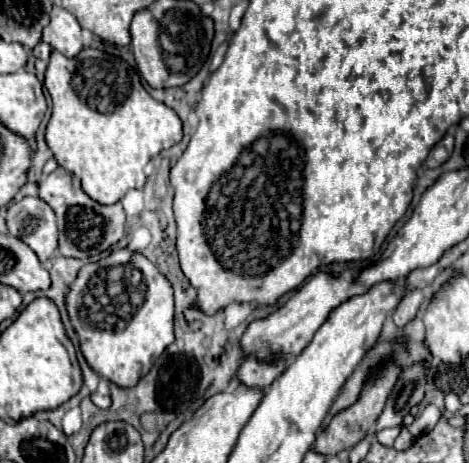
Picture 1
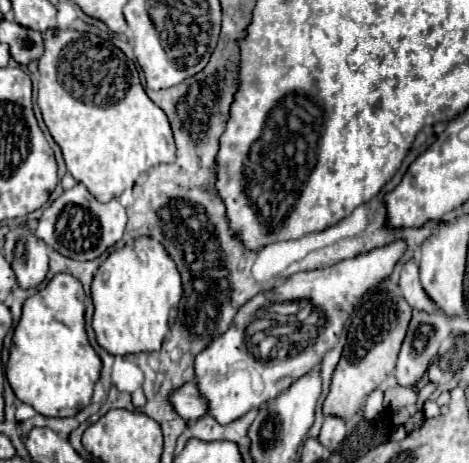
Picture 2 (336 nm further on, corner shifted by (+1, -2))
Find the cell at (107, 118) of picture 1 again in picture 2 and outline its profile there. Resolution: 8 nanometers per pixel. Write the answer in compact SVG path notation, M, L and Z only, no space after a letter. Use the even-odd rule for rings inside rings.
M46 30L44 54L38 62L38 106L42 118L62 148L68 172L82 182L98 202L118 198L136 178L162 162L176 160L170 122L144 92L138 70L114 44L78 30Z

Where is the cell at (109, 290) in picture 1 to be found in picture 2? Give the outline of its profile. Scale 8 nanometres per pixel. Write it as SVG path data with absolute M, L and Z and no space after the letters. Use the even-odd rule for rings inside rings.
M142 236L134 244L112 252L98 268L92 282L94 332L98 344L112 356L134 352L158 352L182 298L182 280L172 256L154 238Z

